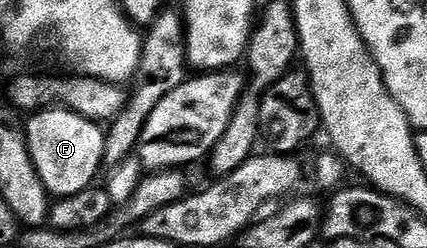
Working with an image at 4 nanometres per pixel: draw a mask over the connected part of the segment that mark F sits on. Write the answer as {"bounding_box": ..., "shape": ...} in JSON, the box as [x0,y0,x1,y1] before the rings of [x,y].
{"bounding_box":[24,110,106,199],"shape":[[[40,110],[37,114],[33,115],[25,123],[24,129],[26,131],[26,139],[28,140],[28,148],[30,149],[30,155],[32,156],[32,164],[36,168],[36,172],[40,176],[40,180],[44,184],[46,191],[55,199],[67,198],[68,196],[76,196],[76,192],[84,192],[90,186],[95,185],[96,179],[94,178],[98,174],[98,169],[103,169],[104,163],[102,161],[104,144],[106,143],[106,135],[103,127],[96,122],[88,121],[84,116],[79,114],[73,114],[71,110]]]}

